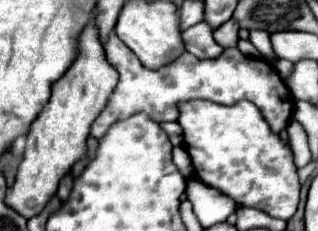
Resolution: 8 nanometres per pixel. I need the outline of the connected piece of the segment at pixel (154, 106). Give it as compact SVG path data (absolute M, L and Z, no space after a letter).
M111 32L109 42L105 46L105 54L107 54L107 62L113 64L115 70L119 70L119 84L113 96L109 98L107 108L101 112L101 116L93 124L93 130L91 130L93 138L103 138L105 130L113 122L121 118L129 118L139 112L147 114L153 122L159 122L159 124L173 122L179 116L177 104L185 100L193 100L193 98L211 100L217 104L235 104L239 100L249 100L263 112L265 120L269 122L271 130L275 130L275 134L283 132L289 124L289 118L293 116L295 100L289 94L289 88L285 86L279 72L267 60L245 56L237 48L227 48L219 58L213 58L213 60L201 60L185 52L173 64L167 64L159 70L149 70L117 38L117 34Z

